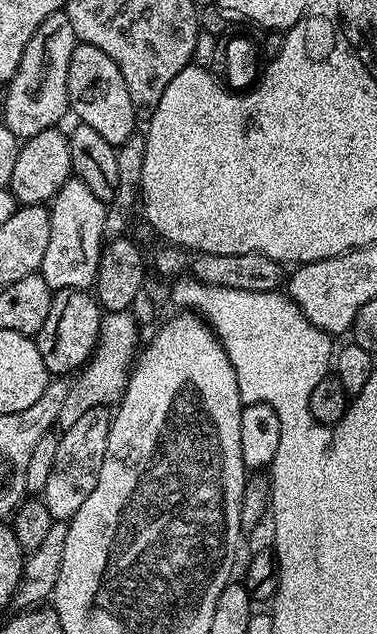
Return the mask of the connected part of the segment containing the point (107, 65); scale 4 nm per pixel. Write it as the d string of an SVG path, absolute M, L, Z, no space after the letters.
M76 44L73 59L69 59L69 83L67 84L67 104L70 112L75 113L75 121L93 127L110 145L124 145L130 137L136 136L135 116L137 110L133 99L129 99L129 87L117 71L117 63L92 45Z

